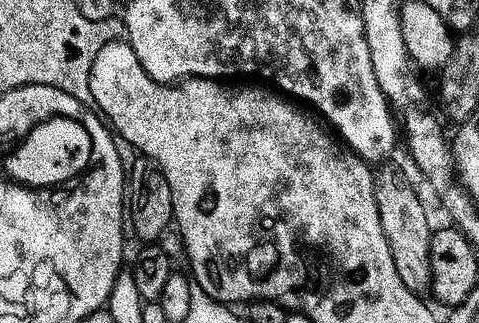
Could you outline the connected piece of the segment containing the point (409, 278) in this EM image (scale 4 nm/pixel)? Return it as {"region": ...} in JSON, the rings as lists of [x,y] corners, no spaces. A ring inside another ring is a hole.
{"region":[[[385,180],[377,184],[377,205],[379,218],[383,222],[383,234],[387,238],[387,246],[391,246],[395,270],[399,270],[403,286],[418,294],[428,293],[433,283],[431,242],[434,229],[429,228],[429,216],[424,206],[417,201],[416,194],[407,185],[397,180]]]}

